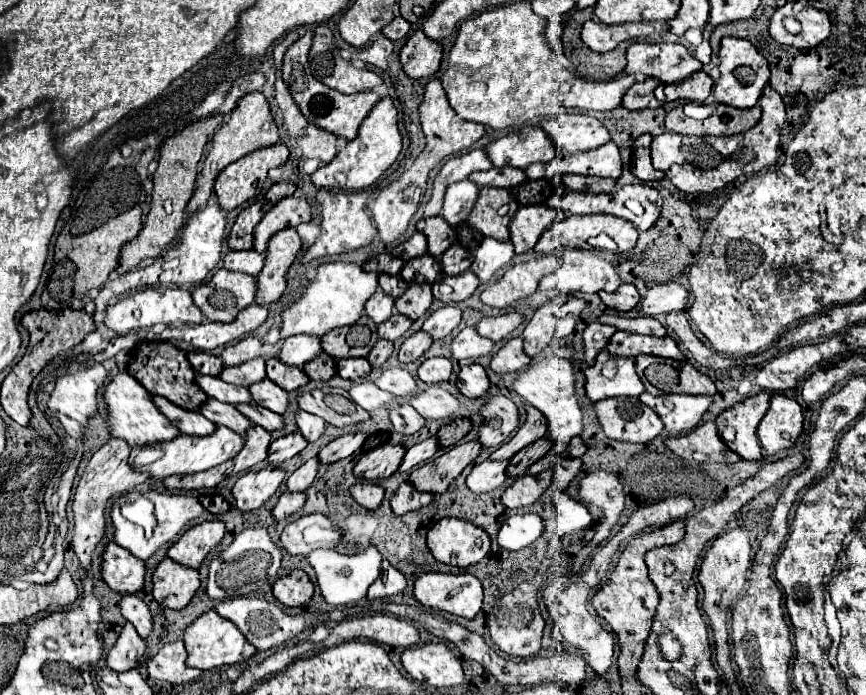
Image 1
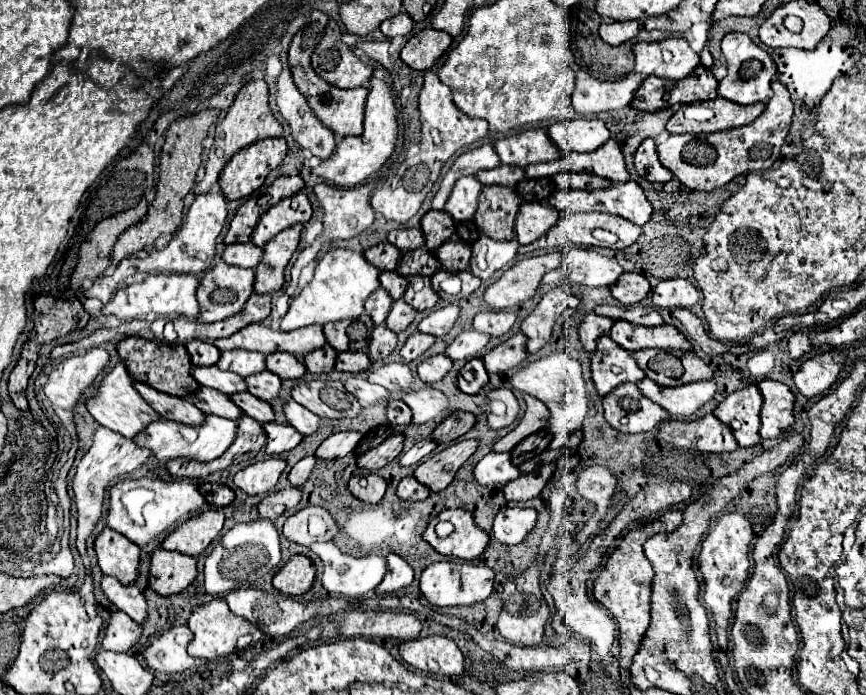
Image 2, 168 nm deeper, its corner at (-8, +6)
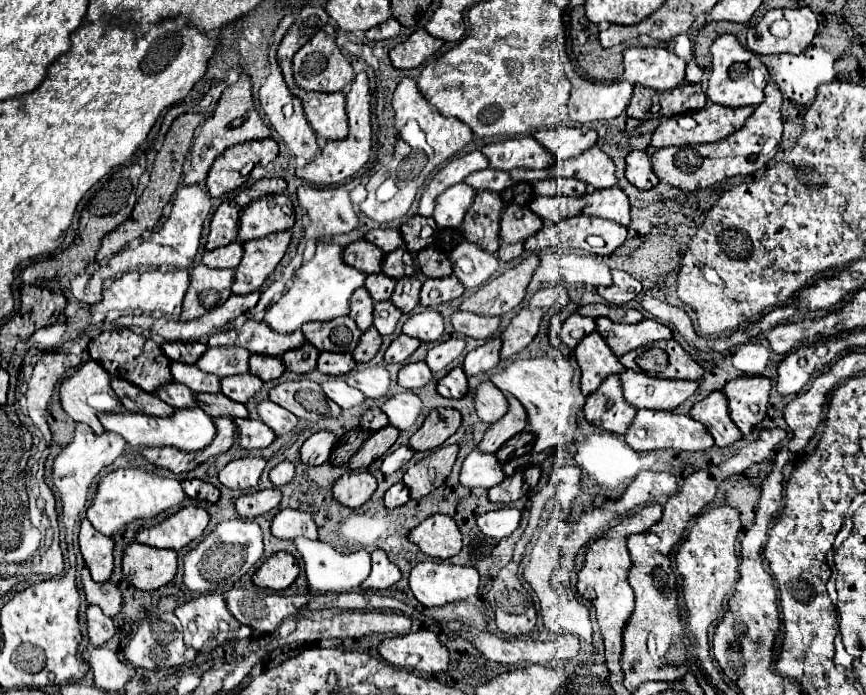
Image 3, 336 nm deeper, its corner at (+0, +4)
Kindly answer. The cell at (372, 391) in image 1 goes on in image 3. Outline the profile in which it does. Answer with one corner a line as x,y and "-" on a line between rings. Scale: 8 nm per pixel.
343,380
321,382
321,388
323,388
323,394
341,408
353,408
365,402
365,396
359,390
353,390
351,386
347,386

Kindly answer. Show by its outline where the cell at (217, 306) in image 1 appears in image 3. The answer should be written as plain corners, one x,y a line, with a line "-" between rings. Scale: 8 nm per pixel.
199,264
191,270
191,286
183,298
183,310
181,320
193,320
201,314
209,312
213,306
223,304
231,296
231,284
233,284
233,270
215,270
207,268
205,264

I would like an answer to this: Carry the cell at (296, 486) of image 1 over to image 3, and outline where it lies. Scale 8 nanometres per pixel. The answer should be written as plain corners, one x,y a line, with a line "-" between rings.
279,462
275,468
271,468
269,472
269,480
275,484
275,486
283,486
287,482
291,482
295,474
295,466
291,462

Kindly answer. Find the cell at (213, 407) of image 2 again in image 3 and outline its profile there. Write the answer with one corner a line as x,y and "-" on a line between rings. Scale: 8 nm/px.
169,382
167,386
161,386
155,394
173,408
193,408
195,406
195,394
189,388
181,386
179,382

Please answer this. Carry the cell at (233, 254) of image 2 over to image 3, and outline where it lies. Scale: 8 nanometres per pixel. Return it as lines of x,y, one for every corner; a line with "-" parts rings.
231,242
227,246
215,248
211,252
205,252
203,256
203,264
209,268
237,268
237,262
241,260
241,244
239,242

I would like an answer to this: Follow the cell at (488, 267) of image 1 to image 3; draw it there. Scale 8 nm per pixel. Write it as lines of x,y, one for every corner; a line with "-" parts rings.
461,242
449,252
449,260
453,264
453,274
465,288
475,288
487,282
495,270
499,268
499,260
495,254
479,250
479,246

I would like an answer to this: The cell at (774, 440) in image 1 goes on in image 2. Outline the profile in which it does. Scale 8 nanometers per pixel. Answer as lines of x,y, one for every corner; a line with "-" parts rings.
761,380
757,384
763,394
763,408
761,408
761,438
763,440
775,440
795,426
793,406
795,406
795,394
789,390
787,384
773,382
773,380

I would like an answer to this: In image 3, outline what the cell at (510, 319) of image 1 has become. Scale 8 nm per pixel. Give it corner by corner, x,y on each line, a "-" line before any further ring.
455,312
451,316
451,324
457,334
469,336
469,338
483,338
487,340
493,336
499,328
499,318
489,318
489,316
479,316
473,312

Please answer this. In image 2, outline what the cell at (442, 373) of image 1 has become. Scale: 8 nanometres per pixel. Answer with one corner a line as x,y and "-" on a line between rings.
435,354
419,364
417,374
423,382
433,384
433,382
439,382
451,370
451,366
453,366
453,360
447,354

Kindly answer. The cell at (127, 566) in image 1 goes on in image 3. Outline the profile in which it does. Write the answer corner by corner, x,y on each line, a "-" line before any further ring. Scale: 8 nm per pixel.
85,518
79,530
79,546
91,576
97,582
107,582
113,572
113,540
97,532

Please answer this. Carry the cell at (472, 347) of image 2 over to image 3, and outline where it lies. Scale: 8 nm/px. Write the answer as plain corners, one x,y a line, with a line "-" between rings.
449,338
447,342
441,342
441,344
435,344
427,356
425,356
425,364
437,372
437,370
443,370
447,364
451,364
465,348
465,340
463,338

